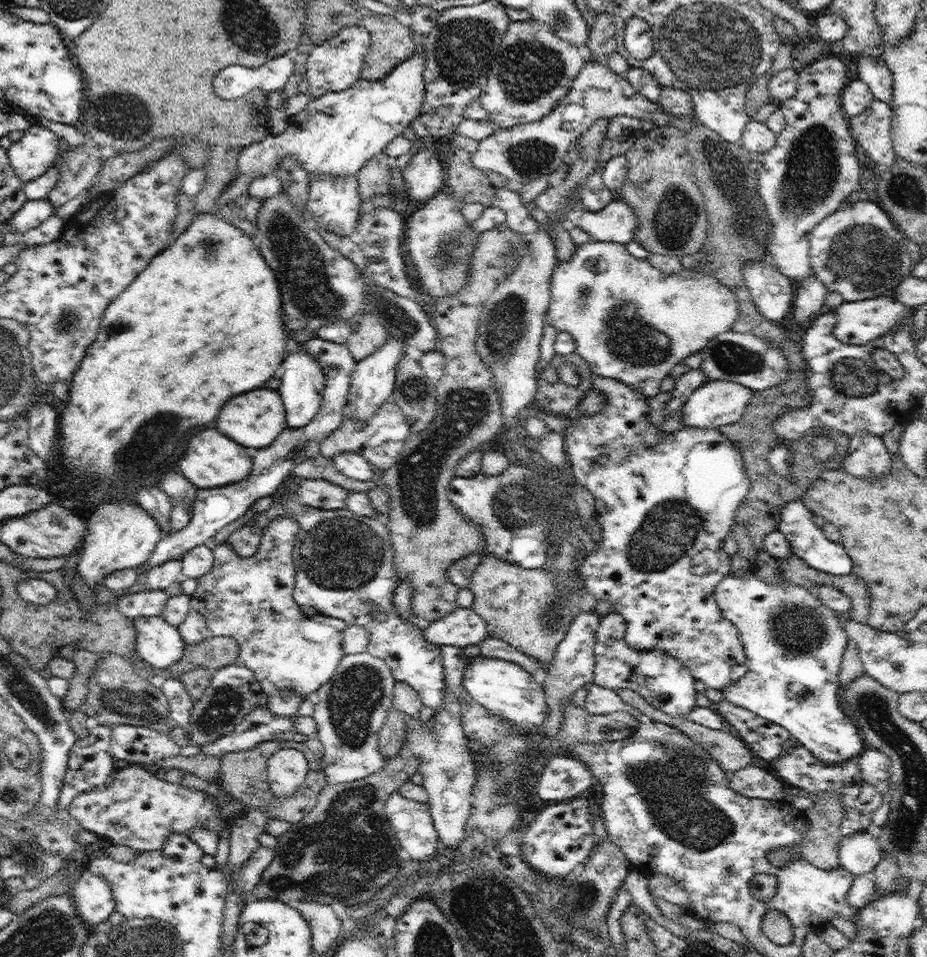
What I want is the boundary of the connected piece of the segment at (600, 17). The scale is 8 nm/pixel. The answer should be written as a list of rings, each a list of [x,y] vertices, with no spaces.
[[[597,13],[595,24],[591,26],[589,39],[587,40],[587,52],[591,52],[591,58],[597,62],[606,63],[609,54],[614,54],[616,41],[614,35],[614,20],[612,13]]]

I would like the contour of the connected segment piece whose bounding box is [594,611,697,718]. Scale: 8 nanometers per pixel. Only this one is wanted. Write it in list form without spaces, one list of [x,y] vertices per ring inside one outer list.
[[[613,611],[601,617],[595,634],[594,683],[610,690],[631,688],[642,695],[648,704],[672,717],[688,718],[696,708],[696,679],[687,666],[661,650],[638,651],[628,646],[624,617]]]

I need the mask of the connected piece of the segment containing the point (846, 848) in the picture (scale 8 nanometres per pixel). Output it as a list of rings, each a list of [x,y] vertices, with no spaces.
[[[867,830],[843,837],[839,856],[841,866],[855,876],[871,874],[883,859],[880,843]]]

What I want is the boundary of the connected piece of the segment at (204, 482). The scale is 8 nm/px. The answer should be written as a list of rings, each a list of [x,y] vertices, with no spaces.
[[[204,428],[192,436],[190,446],[178,459],[178,467],[196,488],[216,488],[248,478],[253,467],[251,454],[251,450],[231,438],[226,438],[216,428],[214,430]]]

